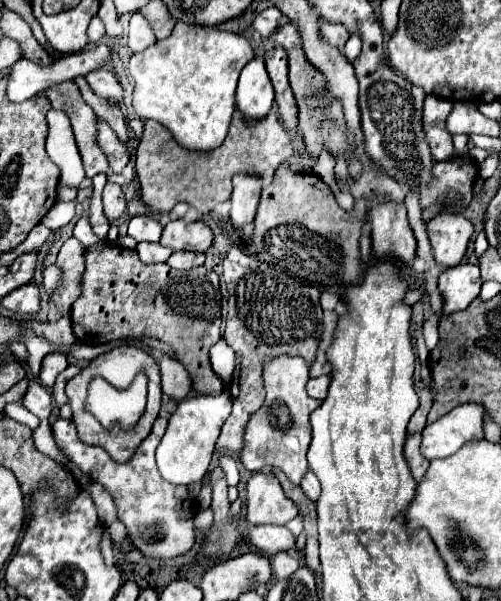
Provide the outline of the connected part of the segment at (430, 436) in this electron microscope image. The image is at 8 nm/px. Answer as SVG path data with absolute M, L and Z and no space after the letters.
M476 403L458 405L432 425L424 427L420 453L428 461L432 461L456 453L468 441L482 439L484 437L482 417L484 417L482 405Z

